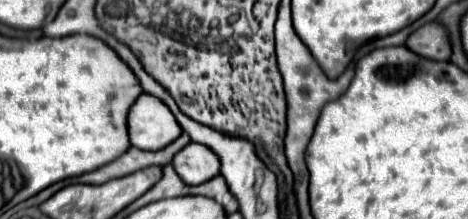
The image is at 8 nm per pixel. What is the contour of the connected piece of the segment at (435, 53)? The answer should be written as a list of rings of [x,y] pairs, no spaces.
[[[438,21],[426,23],[420,29],[416,29],[408,37],[406,45],[414,53],[418,53],[422,57],[428,57],[428,59],[436,59],[436,61],[448,61],[450,55],[452,55],[448,29]]]

